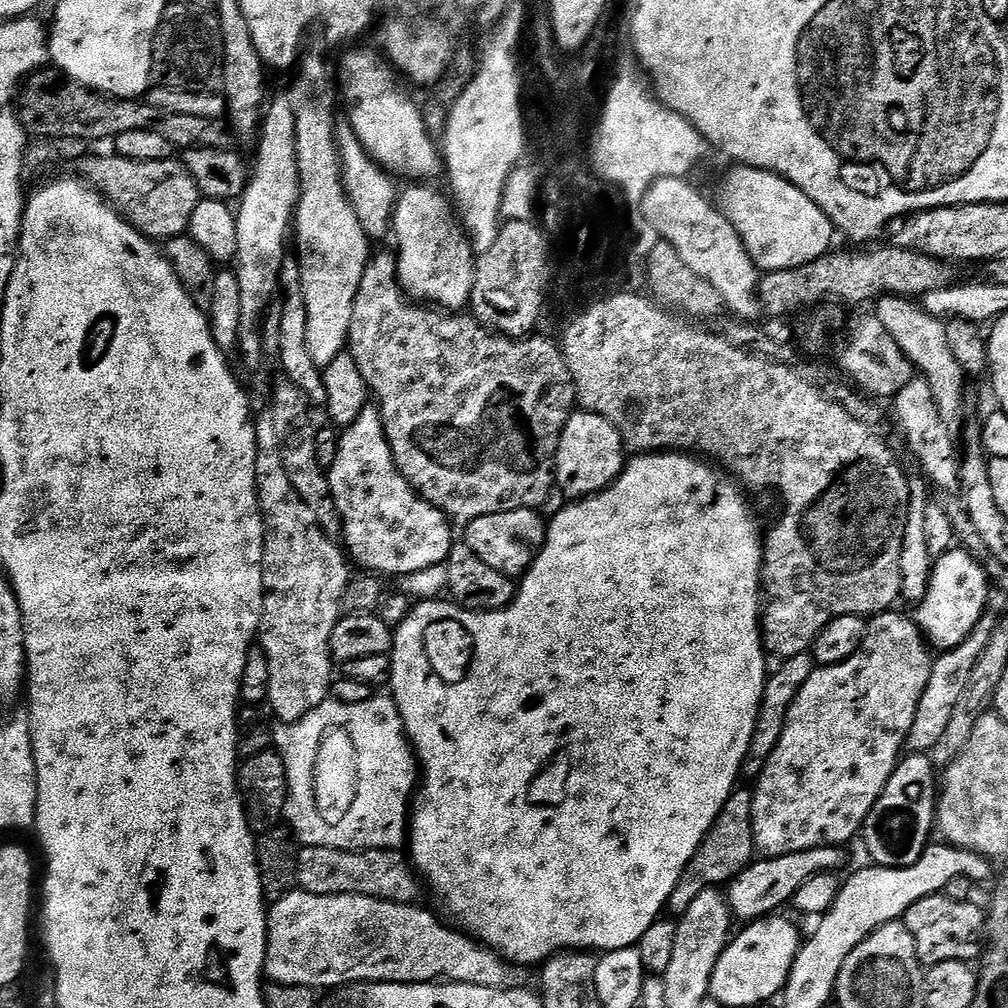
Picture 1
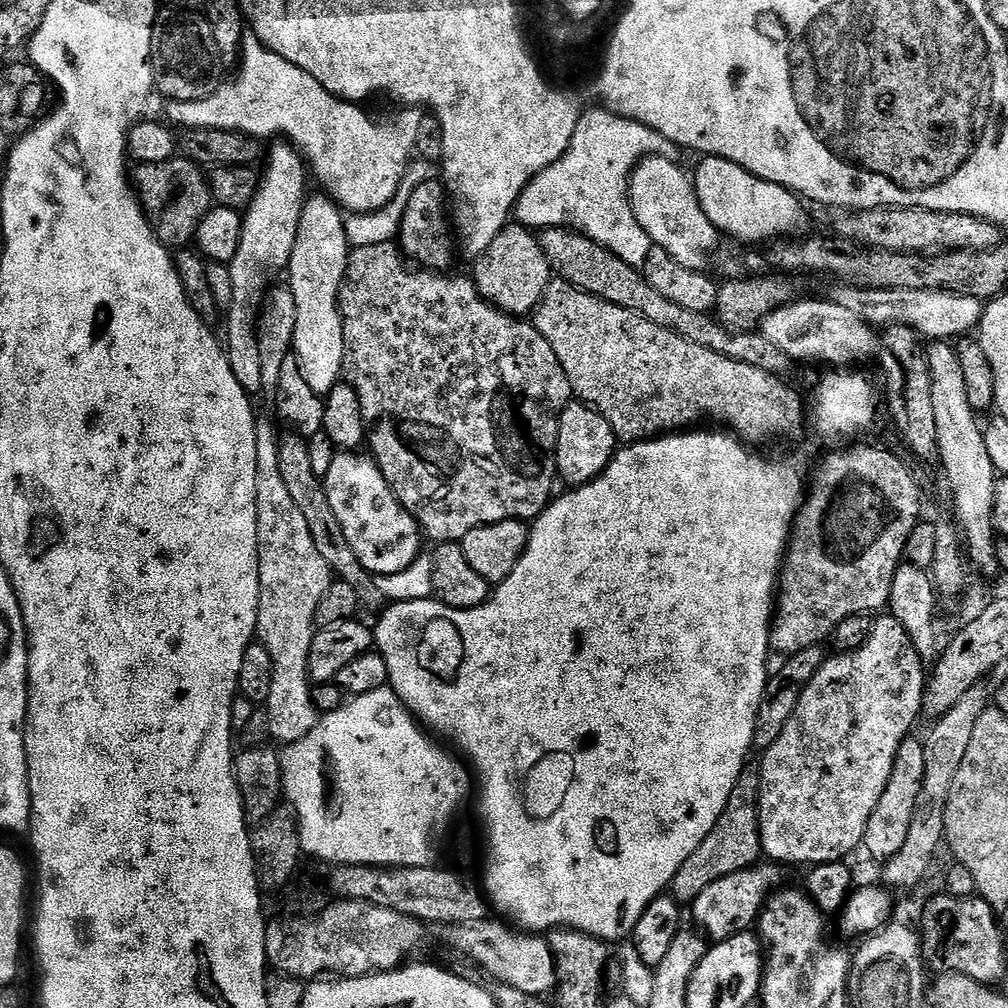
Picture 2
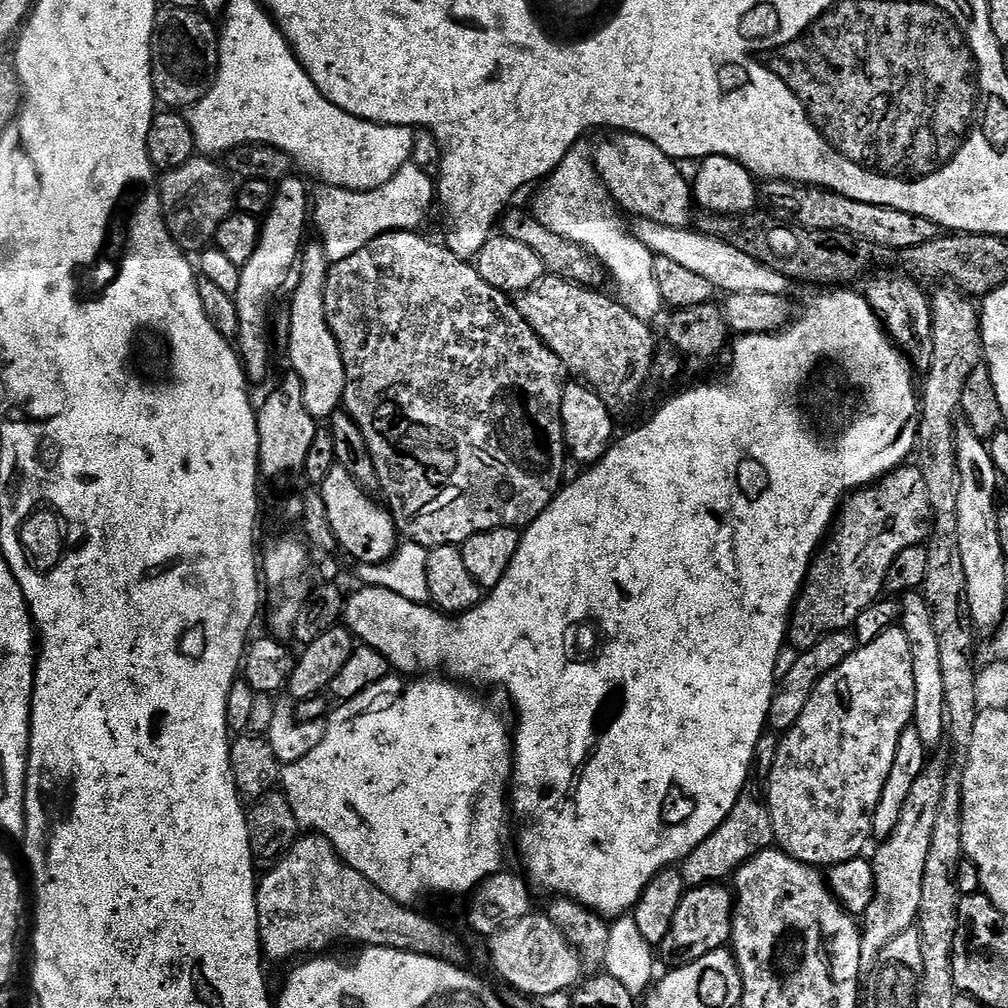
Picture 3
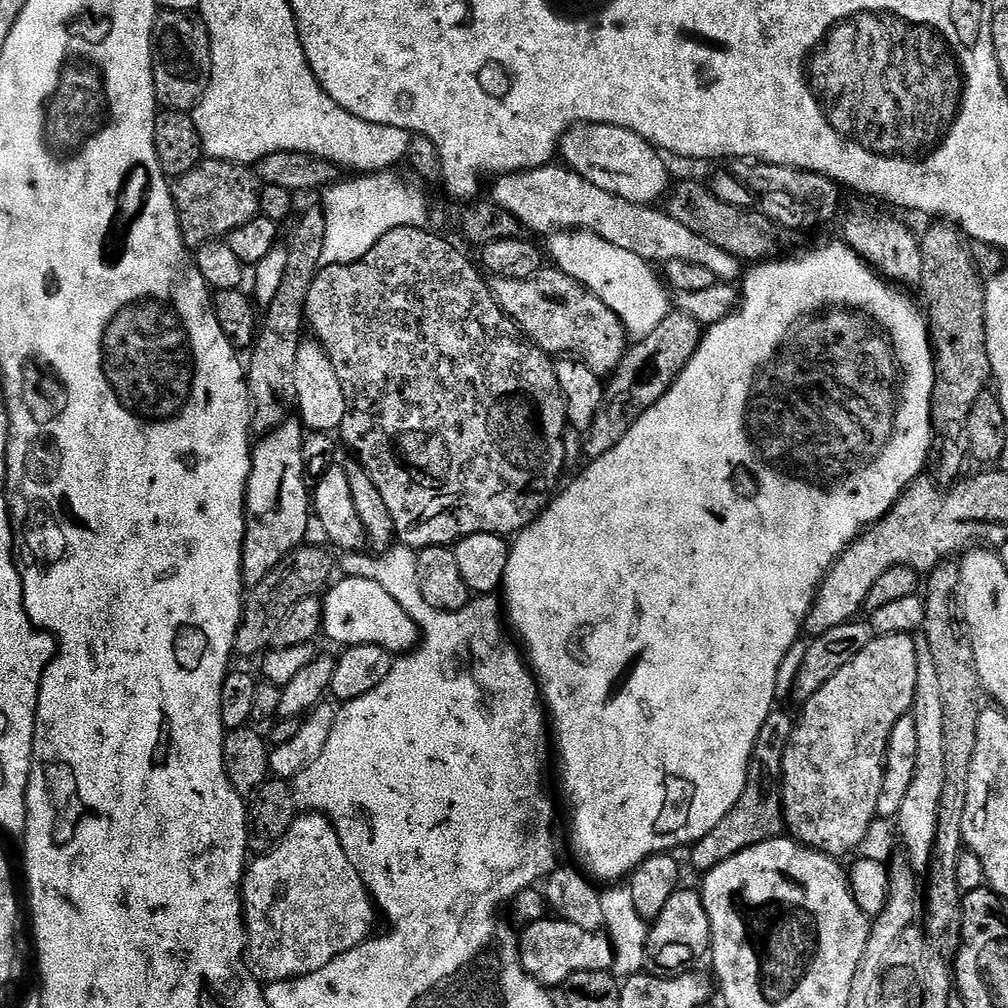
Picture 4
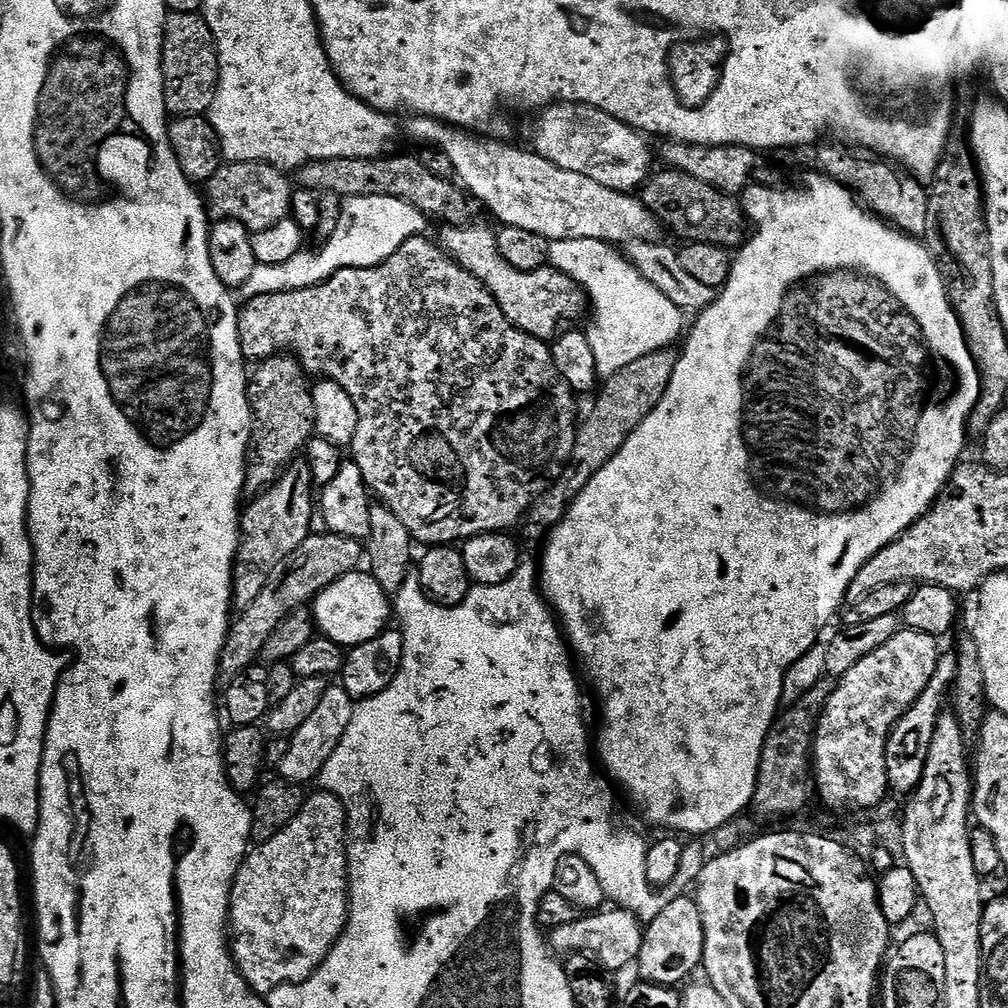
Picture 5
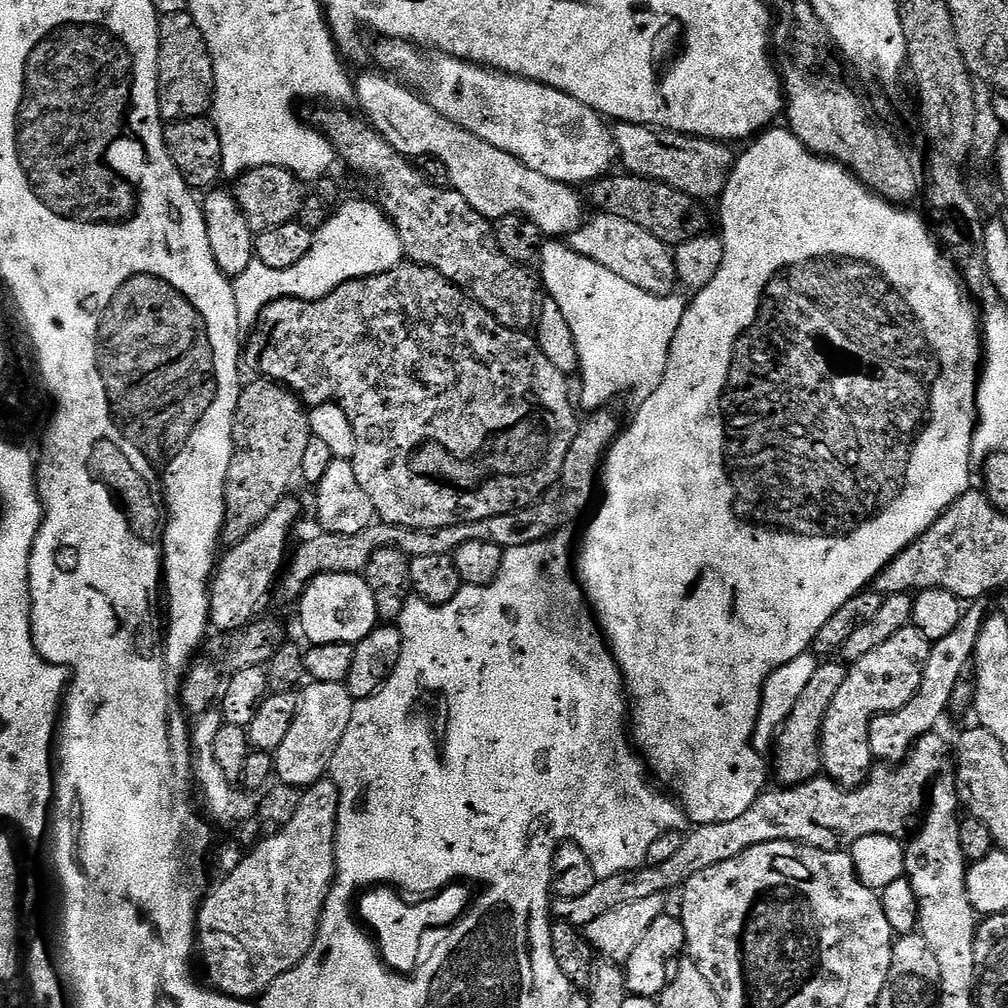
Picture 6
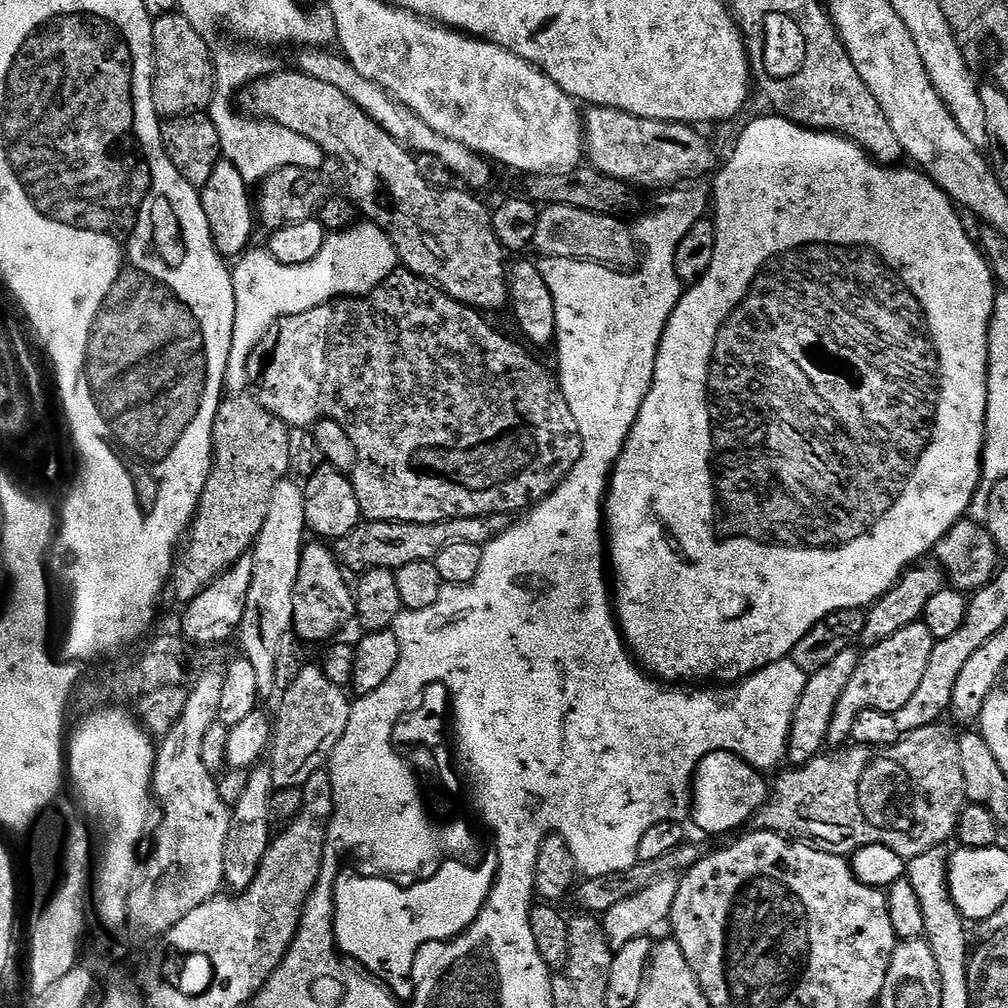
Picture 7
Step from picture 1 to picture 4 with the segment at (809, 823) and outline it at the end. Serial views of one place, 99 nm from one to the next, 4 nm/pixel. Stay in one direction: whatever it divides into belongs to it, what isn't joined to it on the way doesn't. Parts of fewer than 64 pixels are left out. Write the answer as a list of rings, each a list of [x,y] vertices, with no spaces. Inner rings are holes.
[[[911,635],[876,636],[870,642],[870,646],[866,646],[866,650],[862,650],[862,654],[858,654],[858,658],[846,662],[846,666],[842,666],[842,670],[838,670],[838,674],[834,674],[834,678],[830,678],[830,682],[823,684],[817,692],[803,701],[805,703],[804,709],[801,710],[800,716],[798,712],[798,719],[792,729],[792,737],[786,746],[784,757],[780,763],[782,766],[780,797],[784,803],[784,827],[790,833],[791,839],[800,841],[800,843],[816,852],[825,852],[833,858],[844,858],[847,852],[855,853],[859,849],[870,824],[878,818],[876,815],[878,794],[882,794],[882,778],[884,777],[884,763],[886,762],[888,743],[890,742],[890,730],[894,730],[898,718],[911,713],[912,704],[915,702],[917,671],[916,642]]]

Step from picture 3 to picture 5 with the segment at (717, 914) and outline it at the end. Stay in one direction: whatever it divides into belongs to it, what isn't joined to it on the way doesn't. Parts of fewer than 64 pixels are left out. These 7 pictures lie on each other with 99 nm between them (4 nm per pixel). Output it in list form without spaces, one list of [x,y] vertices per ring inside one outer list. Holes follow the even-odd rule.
[[[682,896],[670,902],[666,910],[653,915],[647,922],[649,924],[644,928],[644,940],[640,943],[640,955],[634,961],[635,967],[640,967],[639,979],[663,986],[683,985],[689,979],[687,976],[695,968],[697,971],[701,967],[704,958],[703,932],[695,899]]]

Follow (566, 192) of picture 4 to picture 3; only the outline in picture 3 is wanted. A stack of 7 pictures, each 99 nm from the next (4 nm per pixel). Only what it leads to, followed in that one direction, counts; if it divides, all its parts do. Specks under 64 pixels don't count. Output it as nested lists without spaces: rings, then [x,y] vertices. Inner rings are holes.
[[[639,218],[633,219],[630,224],[632,235],[642,242],[653,254],[653,257],[665,256],[673,262],[678,262],[685,270],[699,274],[701,278],[707,278],[717,293],[733,296],[734,294],[774,294],[787,297],[790,281],[787,276],[778,274],[778,270],[770,270],[758,258],[750,258],[750,254],[742,254],[726,242],[718,242],[718,238],[710,238],[699,230],[691,227],[671,228],[662,226],[658,222],[650,222]]]

